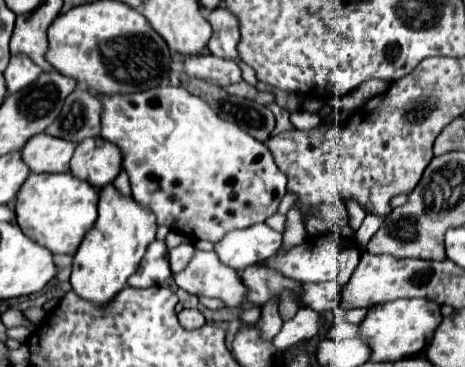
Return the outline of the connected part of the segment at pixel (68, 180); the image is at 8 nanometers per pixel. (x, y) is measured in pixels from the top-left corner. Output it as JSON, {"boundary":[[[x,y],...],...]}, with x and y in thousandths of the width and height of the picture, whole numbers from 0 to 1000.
{"boundary":[[[65,474],[65,485],[47,507],[47,529],[39,529],[34,550],[34,583],[39,583],[39,610],[47,616],[47,632],[60,638],[73,659],[86,670],[108,676],[116,692],[159,692],[181,654],[181,643],[202,621],[206,594],[211,594],[211,540],[215,523],[194,501],[172,485],[159,485],[159,474]]]}

